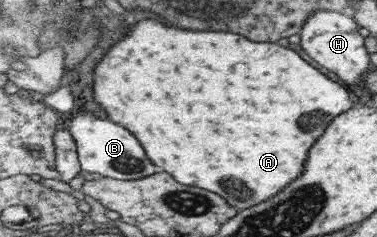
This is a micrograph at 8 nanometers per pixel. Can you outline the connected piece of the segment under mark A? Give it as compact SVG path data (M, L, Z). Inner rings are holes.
M154 18L132 24L128 34L122 40L118 40L106 52L102 62L97 64L96 72L94 72L96 82L93 84L93 98L101 108L106 108L105 112L107 116L110 116L109 120L118 120L118 124L122 124L124 128L130 128L130 132L134 132L134 136L138 136L138 140L142 140L142 146L146 148L150 160L155 165L160 166L162 170L169 172L178 182L194 184L194 186L217 192L220 196L226 197L226 200L233 204L239 212L250 208L250 206L256 206L260 202L266 202L268 198L276 196L282 188L286 188L292 180L296 180L304 170L310 148L316 144L316 140L320 136L324 135L324 130L329 127L328 124L332 123L337 116L348 112L350 108L356 108L358 105L350 98L348 90L342 84L334 82L326 74L322 74L318 68L314 68L310 62L306 62L296 50L273 42L252 42L252 40L248 40L248 38L244 38L240 34L232 34L232 32L176 30L176 28L166 26L164 22L154 20ZM308 114L310 116L326 116L322 120L326 124L322 124L322 126L318 126L314 130L304 130L300 126L300 120L304 116L308 116Z

